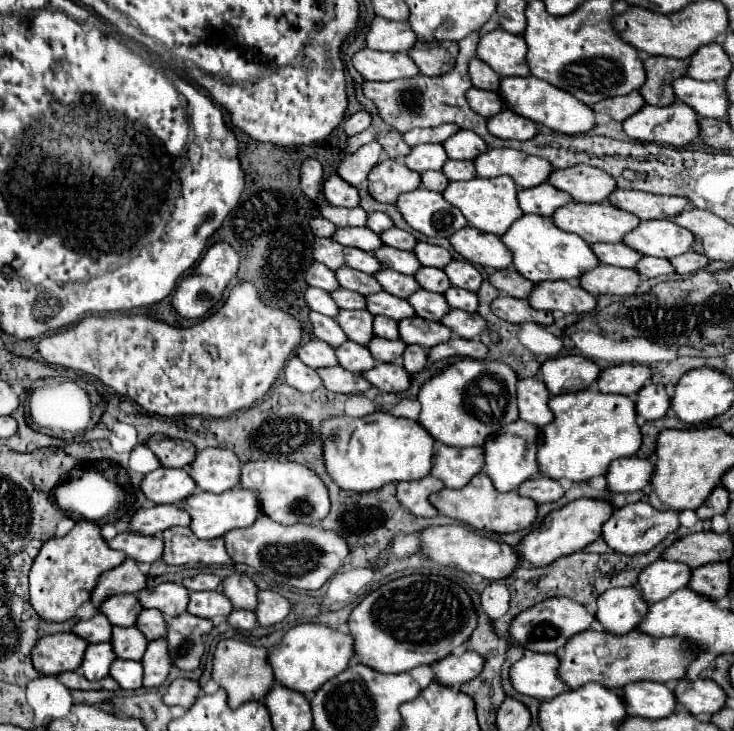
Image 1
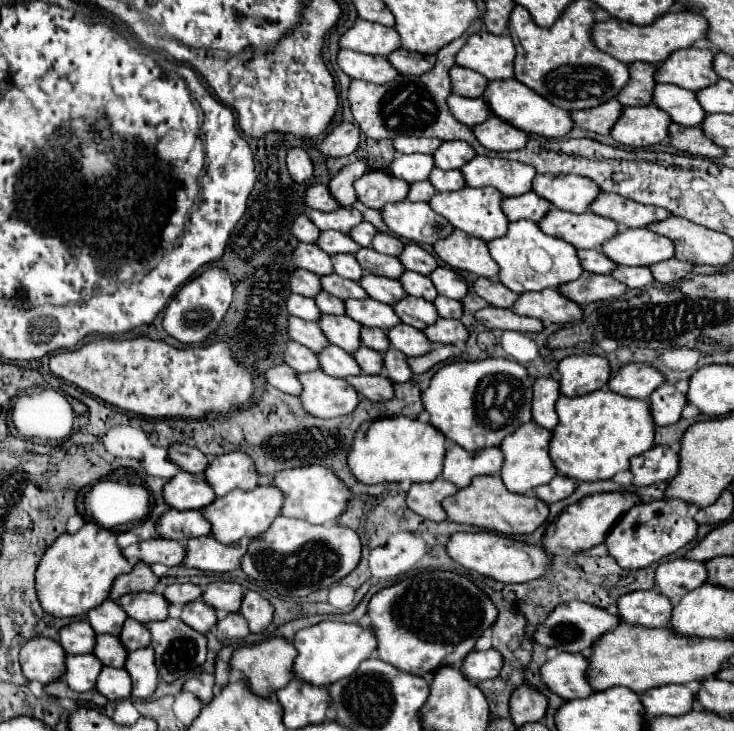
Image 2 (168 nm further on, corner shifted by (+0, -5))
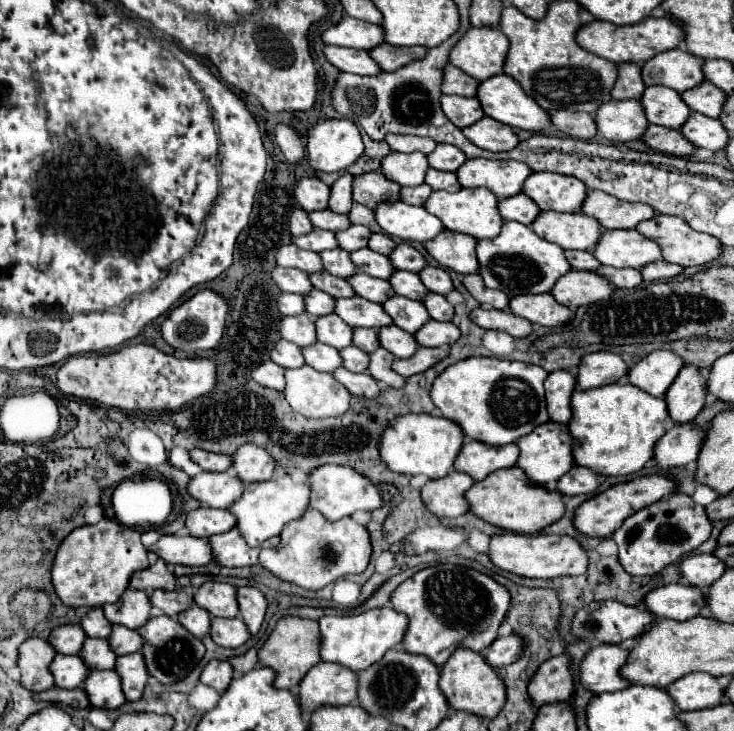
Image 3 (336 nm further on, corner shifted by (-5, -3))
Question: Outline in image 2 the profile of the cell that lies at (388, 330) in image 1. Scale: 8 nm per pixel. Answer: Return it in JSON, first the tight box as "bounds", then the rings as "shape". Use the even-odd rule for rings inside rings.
{"bounds":[360,327,390,353],"shape":[[[362,327],[360,329],[360,341],[362,345],[378,351],[378,353],[384,353],[388,347],[390,347],[390,341],[386,337],[386,331],[382,329],[376,329],[376,327]]]}

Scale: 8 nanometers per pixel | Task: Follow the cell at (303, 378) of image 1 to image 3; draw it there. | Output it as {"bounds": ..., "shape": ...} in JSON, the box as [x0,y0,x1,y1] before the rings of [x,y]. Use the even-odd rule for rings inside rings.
{"bounds":[251,361,285,391],"shape":[[[267,361],[267,363],[259,365],[251,373],[251,377],[263,387],[269,387],[269,389],[275,389],[275,391],[285,389],[285,369],[281,365],[275,365],[273,361]]]}

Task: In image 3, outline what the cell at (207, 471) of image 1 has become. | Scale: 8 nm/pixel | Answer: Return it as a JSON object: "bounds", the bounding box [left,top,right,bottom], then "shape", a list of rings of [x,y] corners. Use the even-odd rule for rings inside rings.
{"bounds":[231,443,275,483],"shape":[[[251,443],[241,445],[231,459],[233,459],[231,467],[243,483],[271,479],[273,469],[275,469],[273,457],[269,457],[269,453],[265,449],[257,447],[257,445],[251,445]],[[255,477],[261,477],[261,479],[255,479]]]}

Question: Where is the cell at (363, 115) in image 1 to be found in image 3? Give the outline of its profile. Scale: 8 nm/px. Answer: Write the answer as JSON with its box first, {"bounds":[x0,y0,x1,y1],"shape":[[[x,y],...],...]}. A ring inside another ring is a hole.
{"bounds":[307,119,361,171],"shape":[[[349,119],[321,121],[309,131],[307,157],[317,171],[343,171],[361,153],[361,133]]]}

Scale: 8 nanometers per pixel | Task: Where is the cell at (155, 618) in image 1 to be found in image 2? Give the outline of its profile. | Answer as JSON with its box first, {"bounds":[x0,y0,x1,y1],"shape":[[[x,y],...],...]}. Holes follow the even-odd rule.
{"bounds":[118,619,150,651],"shape":[[[126,619],[118,639],[122,641],[126,651],[134,651],[134,649],[150,645],[150,633],[148,633],[146,625],[142,625],[138,621],[132,621],[132,619]]]}

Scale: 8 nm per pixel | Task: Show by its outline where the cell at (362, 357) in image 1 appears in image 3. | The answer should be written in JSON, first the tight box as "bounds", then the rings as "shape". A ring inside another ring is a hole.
{"bounds":[303,343,343,373],"shape":[[[313,343],[305,347],[303,355],[305,355],[307,365],[311,365],[317,371],[325,371],[325,373],[333,373],[337,367],[341,367],[341,361],[343,361],[339,351],[325,343]]]}

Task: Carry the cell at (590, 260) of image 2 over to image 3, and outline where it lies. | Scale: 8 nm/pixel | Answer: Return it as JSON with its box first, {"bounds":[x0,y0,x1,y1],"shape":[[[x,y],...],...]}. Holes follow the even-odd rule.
{"bounds":[565,251,599,271],"shape":[[[565,251],[567,261],[571,263],[573,269],[583,269],[583,271],[597,271],[599,269],[599,261],[593,257],[593,253],[589,251]]]}

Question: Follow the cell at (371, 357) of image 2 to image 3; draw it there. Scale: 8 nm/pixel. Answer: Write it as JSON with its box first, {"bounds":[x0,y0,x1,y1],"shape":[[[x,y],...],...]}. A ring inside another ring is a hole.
{"bounds":[341,347,369,373],"shape":[[[357,347],[341,349],[341,357],[343,357],[343,367],[353,373],[365,373],[369,369],[369,353]]]}

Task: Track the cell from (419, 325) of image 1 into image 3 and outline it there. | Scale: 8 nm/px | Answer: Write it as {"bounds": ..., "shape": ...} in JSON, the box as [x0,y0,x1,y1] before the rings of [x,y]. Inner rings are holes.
{"bounds":[379,325,419,357],"shape":[[[397,325],[383,327],[379,331],[379,341],[381,341],[381,347],[389,349],[395,357],[413,357],[419,349],[415,335],[409,335],[407,331],[399,329]]]}

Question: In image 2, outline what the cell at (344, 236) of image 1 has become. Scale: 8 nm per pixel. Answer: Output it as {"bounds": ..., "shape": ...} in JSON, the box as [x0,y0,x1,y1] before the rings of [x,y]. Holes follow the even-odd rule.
{"bounds":[316,231,360,255],"shape":[[[322,231],[320,237],[316,239],[316,245],[326,251],[328,255],[336,255],[336,253],[356,253],[360,249],[360,245],[356,245],[348,235],[340,233],[340,231]]]}

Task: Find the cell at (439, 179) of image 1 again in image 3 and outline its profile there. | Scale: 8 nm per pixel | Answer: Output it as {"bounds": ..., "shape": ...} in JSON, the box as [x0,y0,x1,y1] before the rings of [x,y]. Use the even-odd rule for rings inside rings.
{"bounds":[401,183,431,205],"shape":[[[427,183],[419,185],[419,187],[403,187],[401,189],[401,199],[405,203],[411,203],[411,205],[423,205],[427,201],[427,197],[431,195],[431,187]]]}

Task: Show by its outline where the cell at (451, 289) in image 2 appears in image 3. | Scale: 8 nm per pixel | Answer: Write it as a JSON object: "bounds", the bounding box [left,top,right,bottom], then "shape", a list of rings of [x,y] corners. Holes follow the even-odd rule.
{"bounds":[421,265,453,295],"shape":[[[427,265],[421,273],[421,281],[425,283],[425,287],[433,293],[439,293],[439,295],[447,295],[449,291],[453,291],[453,281],[449,277],[449,273],[441,267],[431,267]]]}

